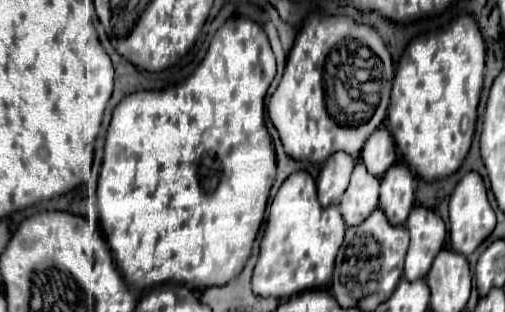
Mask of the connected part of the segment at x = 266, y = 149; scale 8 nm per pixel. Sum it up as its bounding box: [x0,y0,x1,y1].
[98,16,276,290]

